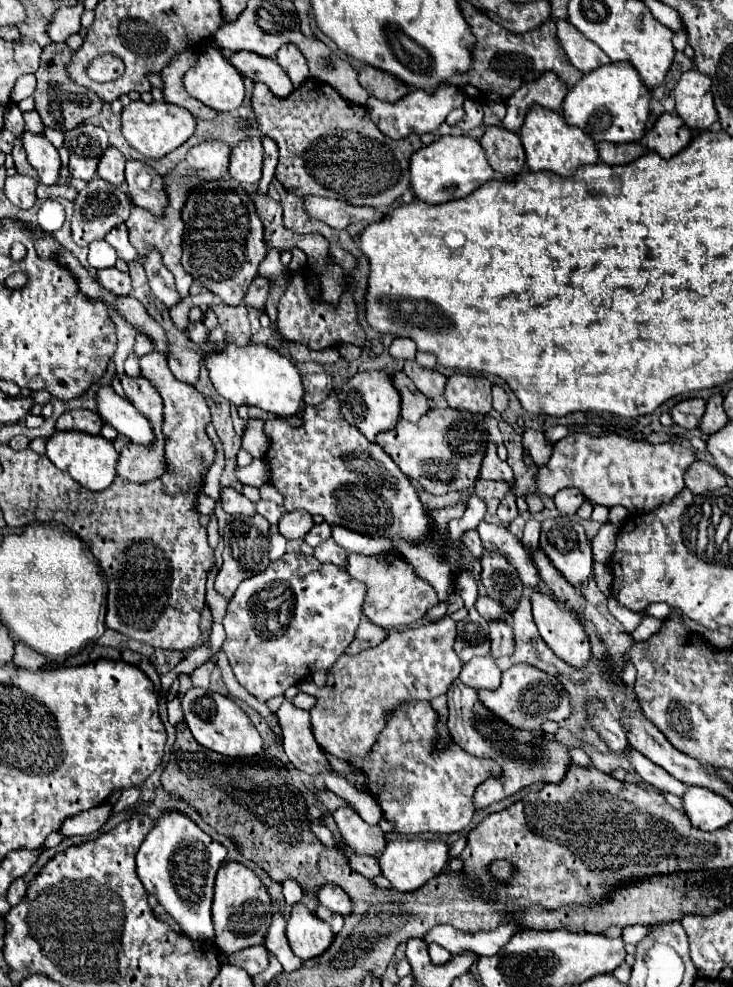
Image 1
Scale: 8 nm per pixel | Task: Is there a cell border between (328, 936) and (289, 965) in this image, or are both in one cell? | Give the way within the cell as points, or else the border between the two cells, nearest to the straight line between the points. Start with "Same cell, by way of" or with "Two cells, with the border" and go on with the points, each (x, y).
Two cells, with the border (286, 915), (287, 921), (285, 932), (288, 943), (290, 944), (292, 951), (298, 957), (300, 957), (300, 959), (303, 959), (303, 962)

